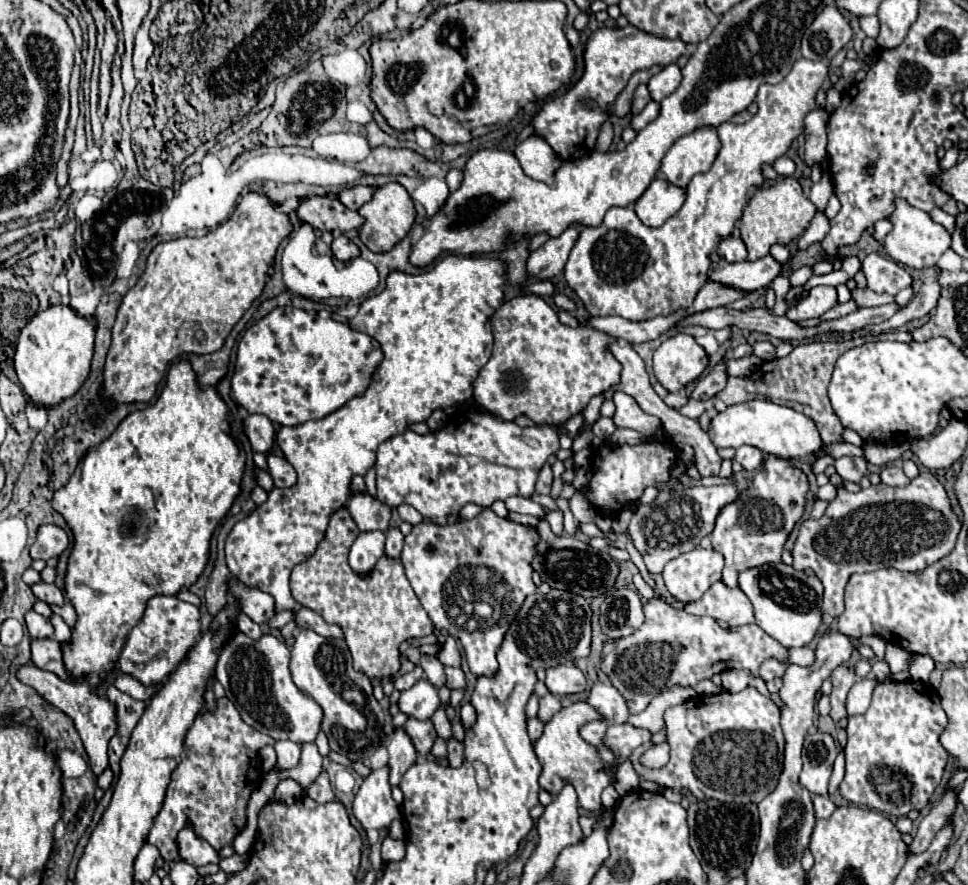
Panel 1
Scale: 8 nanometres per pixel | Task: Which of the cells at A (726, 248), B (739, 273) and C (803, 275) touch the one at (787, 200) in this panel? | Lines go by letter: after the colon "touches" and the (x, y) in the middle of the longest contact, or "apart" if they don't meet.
A: touches (745, 245)
B: touches (758, 257)
C: apart

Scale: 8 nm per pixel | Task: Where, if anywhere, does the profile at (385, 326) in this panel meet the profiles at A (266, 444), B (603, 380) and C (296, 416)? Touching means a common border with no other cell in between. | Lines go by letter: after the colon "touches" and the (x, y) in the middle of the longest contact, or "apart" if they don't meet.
A: touches (274, 438)
B: touches (490, 351)
C: touches (352, 397)

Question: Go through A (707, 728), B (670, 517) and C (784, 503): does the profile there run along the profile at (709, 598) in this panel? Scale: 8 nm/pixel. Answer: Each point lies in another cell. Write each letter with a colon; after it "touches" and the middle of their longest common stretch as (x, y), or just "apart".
A: apart
B: apart
C: touches (727, 585)

